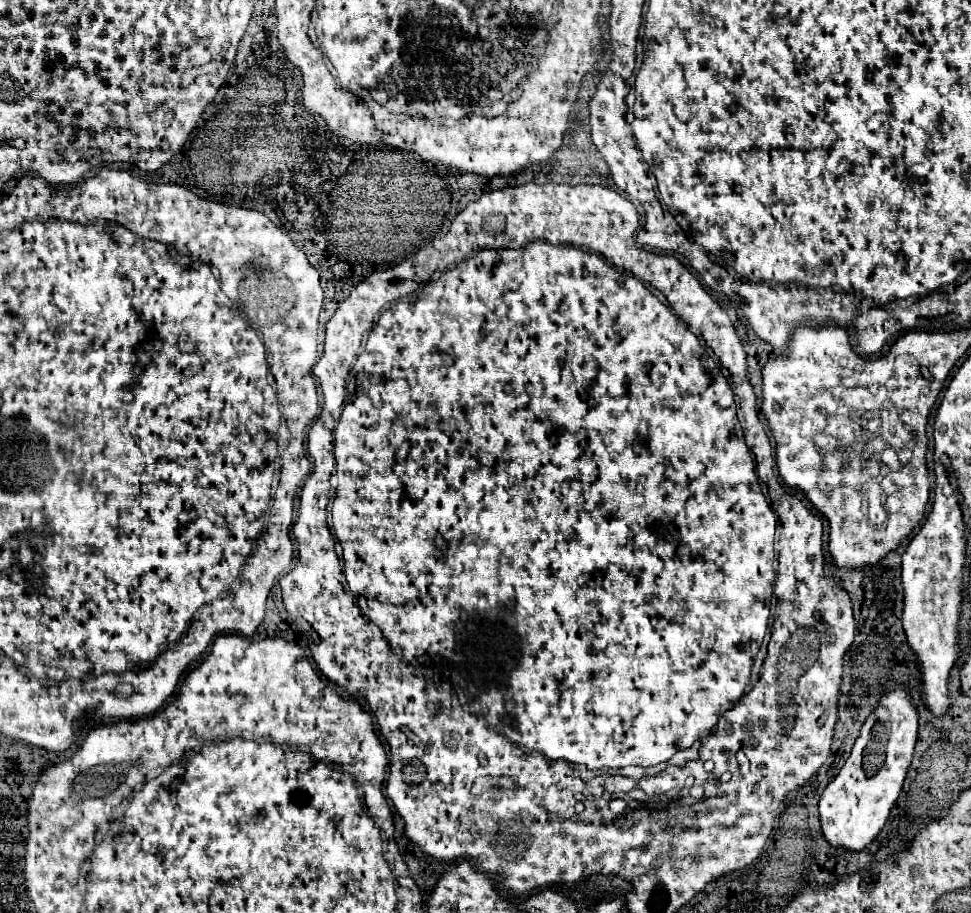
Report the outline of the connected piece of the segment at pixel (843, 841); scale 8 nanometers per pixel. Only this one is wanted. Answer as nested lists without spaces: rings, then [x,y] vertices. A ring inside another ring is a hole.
[[[907,684],[889,688],[861,726],[859,738],[839,774],[827,784],[819,800],[821,830],[831,846],[863,850],[885,826],[893,804],[897,802],[907,768],[917,742],[919,712],[913,704]]]

